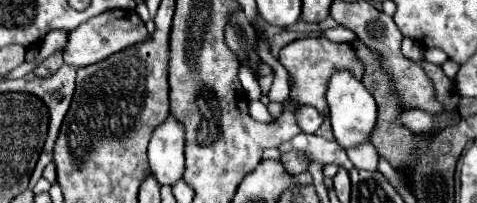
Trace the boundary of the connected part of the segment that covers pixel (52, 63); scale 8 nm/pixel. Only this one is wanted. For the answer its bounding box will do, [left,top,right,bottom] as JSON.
[34,52,64,76]

